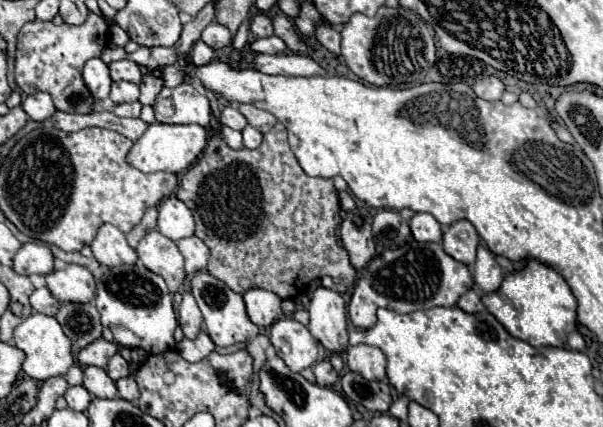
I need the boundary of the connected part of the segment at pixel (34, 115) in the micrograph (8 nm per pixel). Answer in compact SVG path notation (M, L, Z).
M34 93L24 97L22 101L22 109L26 111L26 115L32 121L44 121L46 117L52 117L56 113L52 99L48 97L48 93Z

